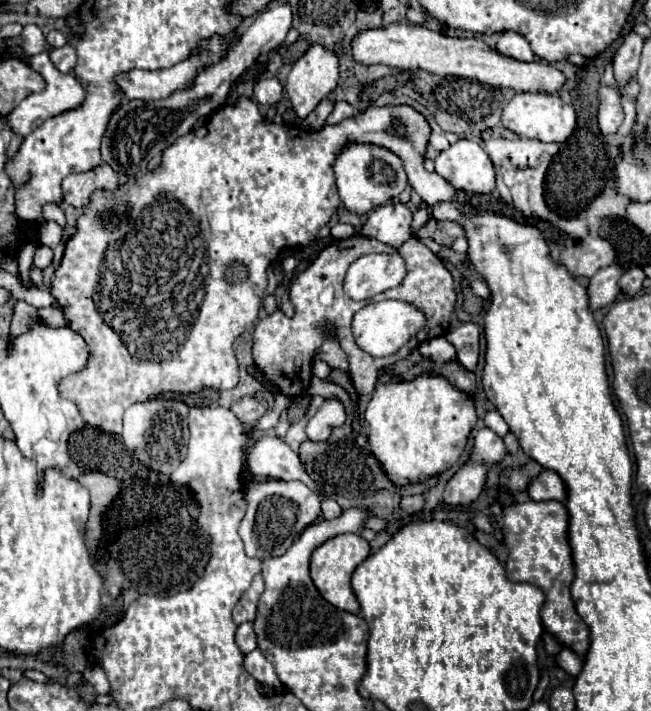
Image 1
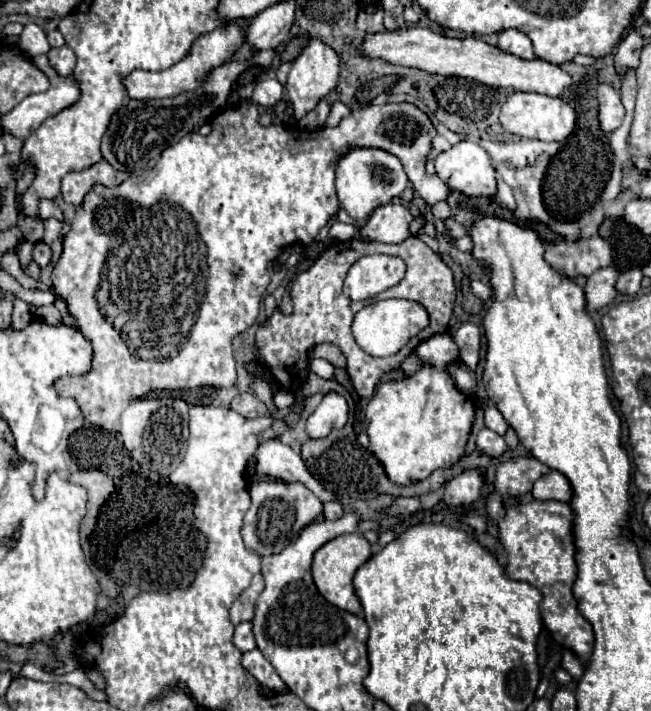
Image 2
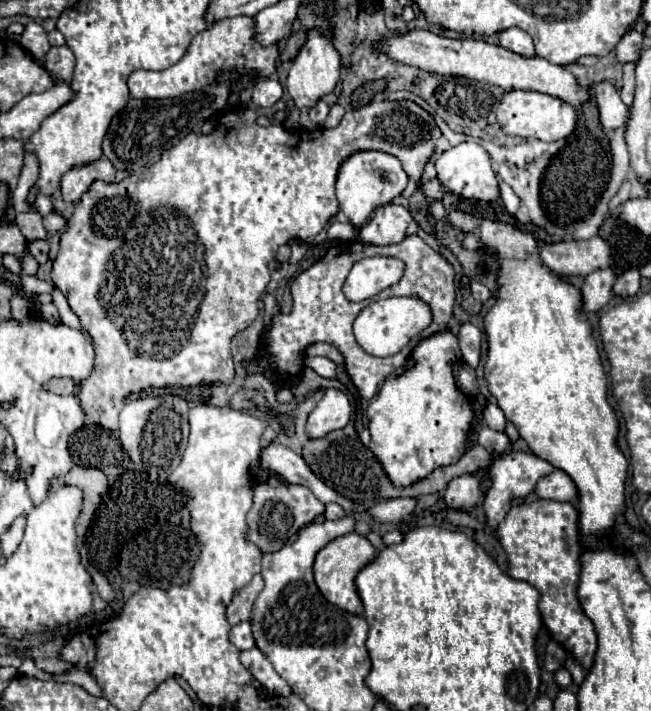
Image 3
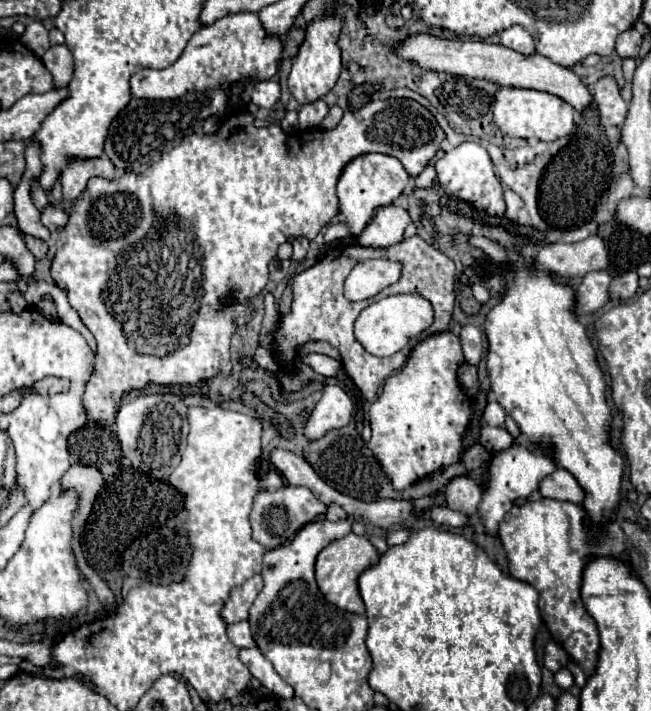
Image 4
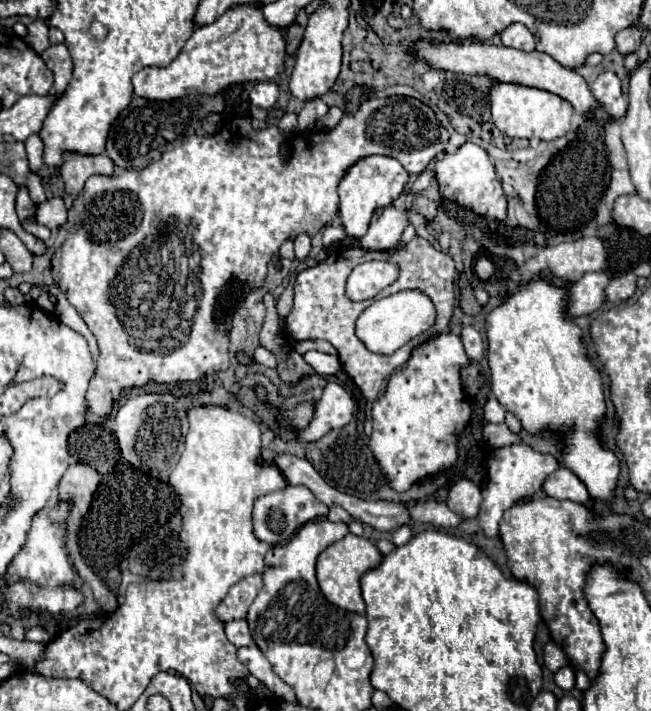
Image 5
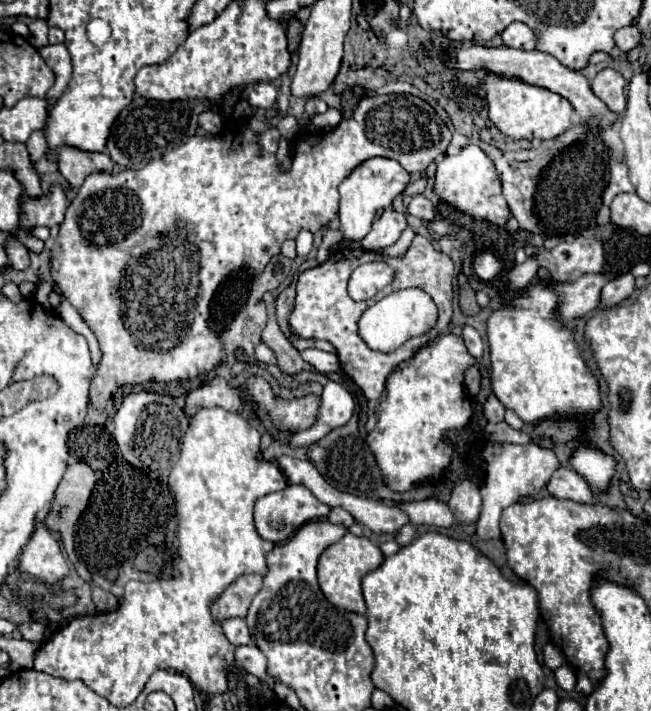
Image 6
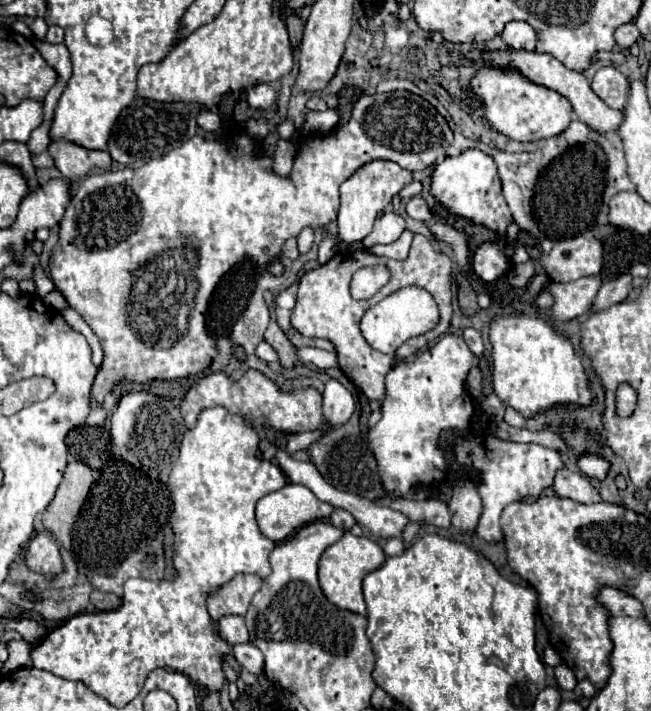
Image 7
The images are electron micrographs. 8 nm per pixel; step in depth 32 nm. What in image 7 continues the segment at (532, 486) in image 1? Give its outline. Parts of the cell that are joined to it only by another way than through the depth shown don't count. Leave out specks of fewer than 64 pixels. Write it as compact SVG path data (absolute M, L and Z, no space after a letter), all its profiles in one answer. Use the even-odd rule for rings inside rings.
M562 468L560 472L556 472L552 490L554 490L556 496L560 496L560 498L570 498L570 500L576 500L576 502L580 502L580 504L600 502L600 494L598 494L598 490L588 482L588 478L576 474L576 472L570 472L570 470L566 470L566 468Z

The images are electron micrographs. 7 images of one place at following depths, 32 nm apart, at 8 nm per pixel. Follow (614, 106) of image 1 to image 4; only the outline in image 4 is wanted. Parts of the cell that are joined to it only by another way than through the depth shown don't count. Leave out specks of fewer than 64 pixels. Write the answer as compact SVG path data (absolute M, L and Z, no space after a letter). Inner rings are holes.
M606 76L598 80L592 86L592 96L594 96L594 102L598 104L598 116L604 128L624 124L628 114L628 104L622 100L620 88L614 82L614 78Z

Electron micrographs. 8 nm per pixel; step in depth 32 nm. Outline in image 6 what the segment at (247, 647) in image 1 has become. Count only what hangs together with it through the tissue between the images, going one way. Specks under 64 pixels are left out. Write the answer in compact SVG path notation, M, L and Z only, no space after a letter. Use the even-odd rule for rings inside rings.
M230 618L222 622L222 630L226 634L226 638L234 644L234 646L244 646L244 644L252 644L250 640L250 632L246 626L246 620L242 618Z

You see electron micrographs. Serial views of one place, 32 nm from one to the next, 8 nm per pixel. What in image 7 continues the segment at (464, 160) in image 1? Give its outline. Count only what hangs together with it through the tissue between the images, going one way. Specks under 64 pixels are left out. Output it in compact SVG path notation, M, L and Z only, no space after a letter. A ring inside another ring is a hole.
M468 148L458 156L446 156L442 162L438 162L432 174L430 192L450 212L470 218L474 224L486 224L490 230L496 230L500 234L506 234L506 228L512 222L512 214L502 196L496 164L480 148Z

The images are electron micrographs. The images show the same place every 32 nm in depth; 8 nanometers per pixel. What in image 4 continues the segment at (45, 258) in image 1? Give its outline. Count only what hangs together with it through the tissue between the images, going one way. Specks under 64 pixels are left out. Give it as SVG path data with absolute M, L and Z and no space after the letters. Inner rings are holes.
M24 236L24 240L26 240L28 250L36 256L36 260L44 260L44 258L46 258L48 244L46 244L44 240L38 240L38 238L32 238L32 236Z

